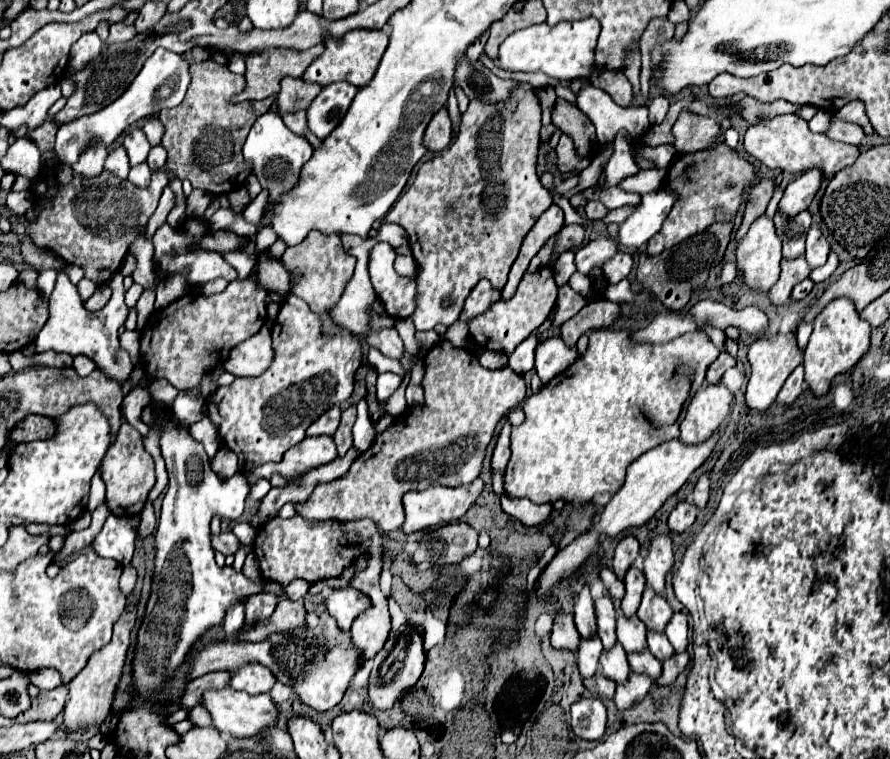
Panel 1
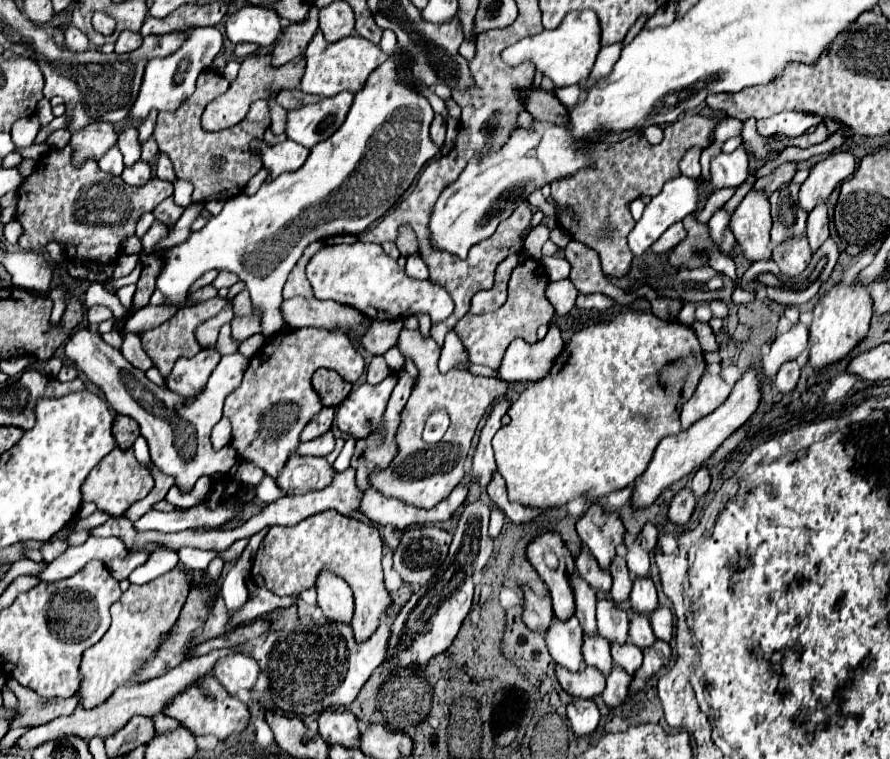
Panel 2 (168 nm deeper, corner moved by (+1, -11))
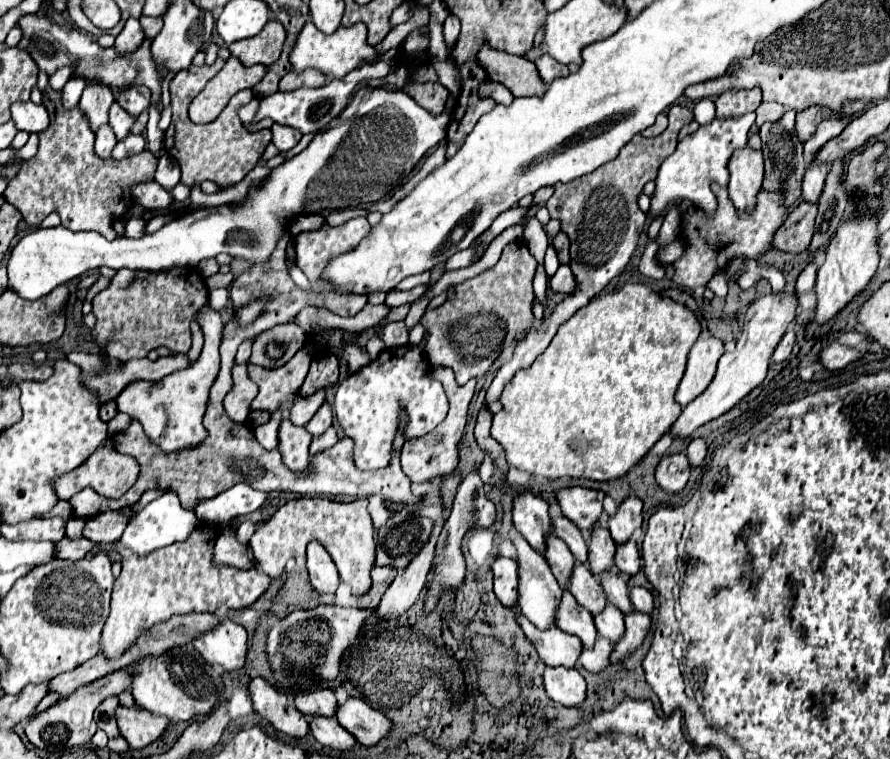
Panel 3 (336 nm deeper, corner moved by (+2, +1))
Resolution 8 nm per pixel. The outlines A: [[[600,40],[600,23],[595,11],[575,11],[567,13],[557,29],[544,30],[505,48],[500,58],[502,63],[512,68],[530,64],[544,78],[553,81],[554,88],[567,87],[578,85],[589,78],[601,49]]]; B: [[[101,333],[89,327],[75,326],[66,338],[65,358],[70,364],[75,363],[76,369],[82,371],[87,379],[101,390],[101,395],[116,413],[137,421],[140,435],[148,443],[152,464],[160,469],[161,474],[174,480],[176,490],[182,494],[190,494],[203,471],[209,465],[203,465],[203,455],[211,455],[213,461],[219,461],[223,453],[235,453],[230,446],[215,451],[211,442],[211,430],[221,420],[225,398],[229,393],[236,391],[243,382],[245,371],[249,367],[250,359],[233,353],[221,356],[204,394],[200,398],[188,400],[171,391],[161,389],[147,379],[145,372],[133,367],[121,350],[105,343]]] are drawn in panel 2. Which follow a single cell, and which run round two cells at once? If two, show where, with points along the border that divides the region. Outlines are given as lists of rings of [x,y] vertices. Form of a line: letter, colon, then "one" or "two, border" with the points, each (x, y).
A: one
B: one

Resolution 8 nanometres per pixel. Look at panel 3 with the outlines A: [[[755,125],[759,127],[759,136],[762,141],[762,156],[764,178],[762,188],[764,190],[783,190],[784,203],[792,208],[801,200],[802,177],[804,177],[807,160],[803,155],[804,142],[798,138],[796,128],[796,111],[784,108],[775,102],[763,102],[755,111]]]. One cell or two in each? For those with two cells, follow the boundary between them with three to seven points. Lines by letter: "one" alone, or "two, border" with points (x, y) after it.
A: two, border (785, 108), (778, 118), (773, 121), (765, 121), (760, 127)

